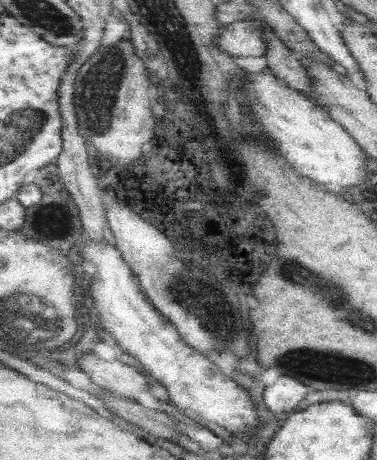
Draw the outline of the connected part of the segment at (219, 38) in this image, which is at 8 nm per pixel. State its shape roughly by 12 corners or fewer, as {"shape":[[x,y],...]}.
{"shape":[[262,26],[220,28],[214,44],[232,58],[264,56]]}

